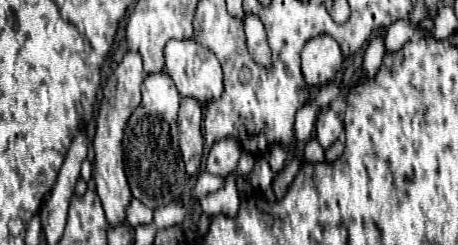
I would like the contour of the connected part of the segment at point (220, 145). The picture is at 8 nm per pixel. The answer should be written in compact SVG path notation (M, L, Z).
M220 139L210 149L210 155L206 159L206 171L210 171L212 175L226 177L236 169L242 153L244 151L238 139Z

